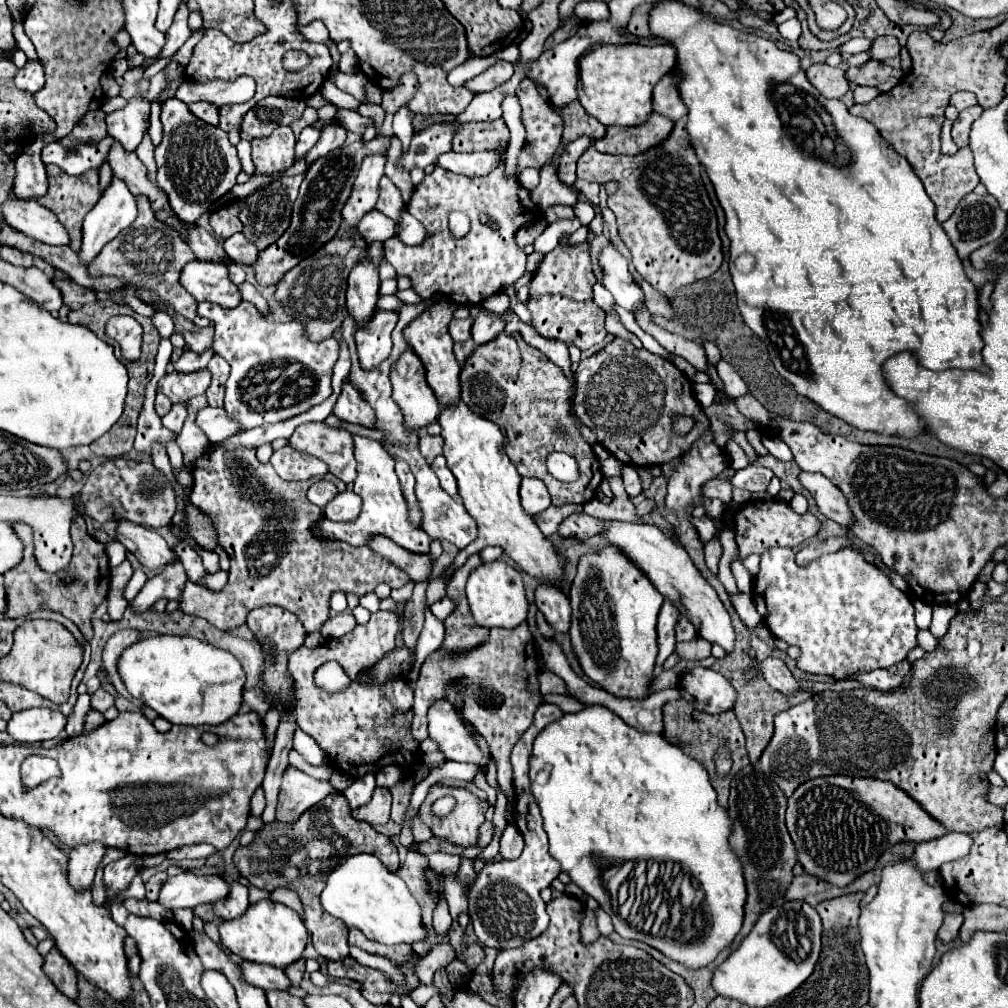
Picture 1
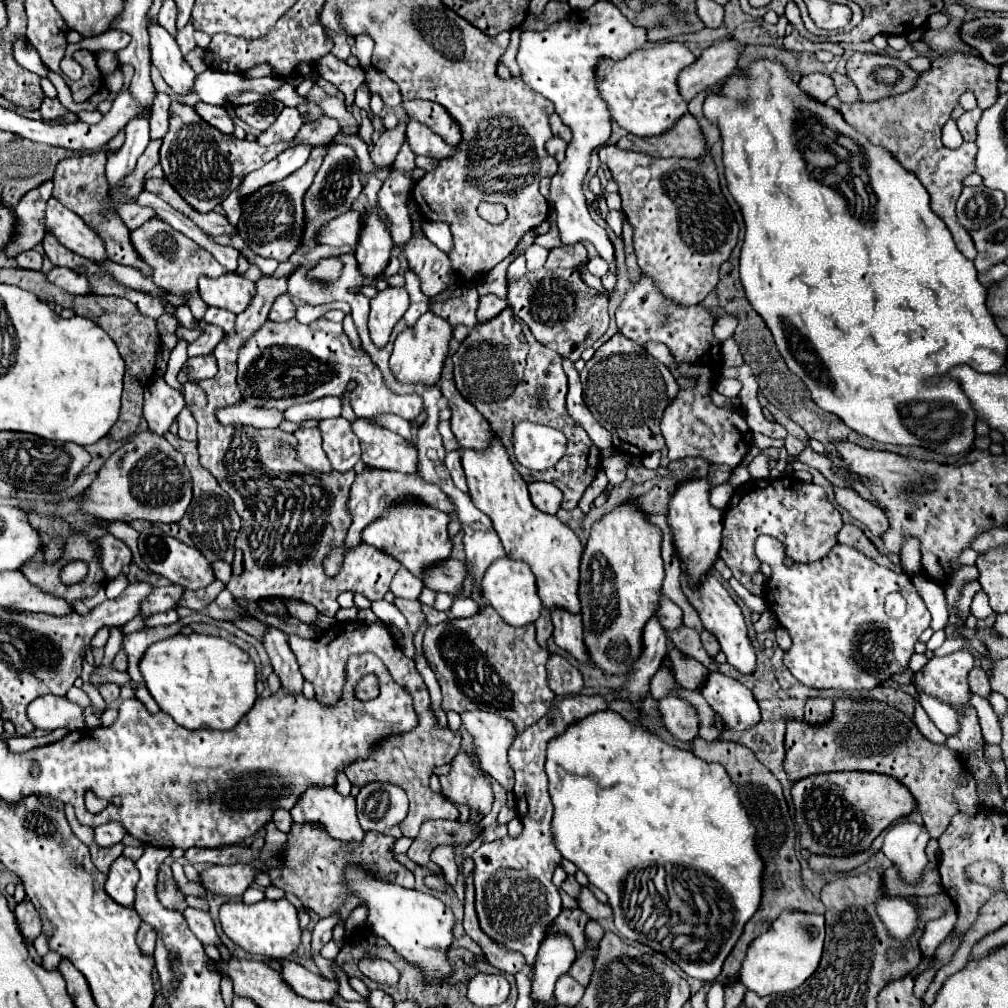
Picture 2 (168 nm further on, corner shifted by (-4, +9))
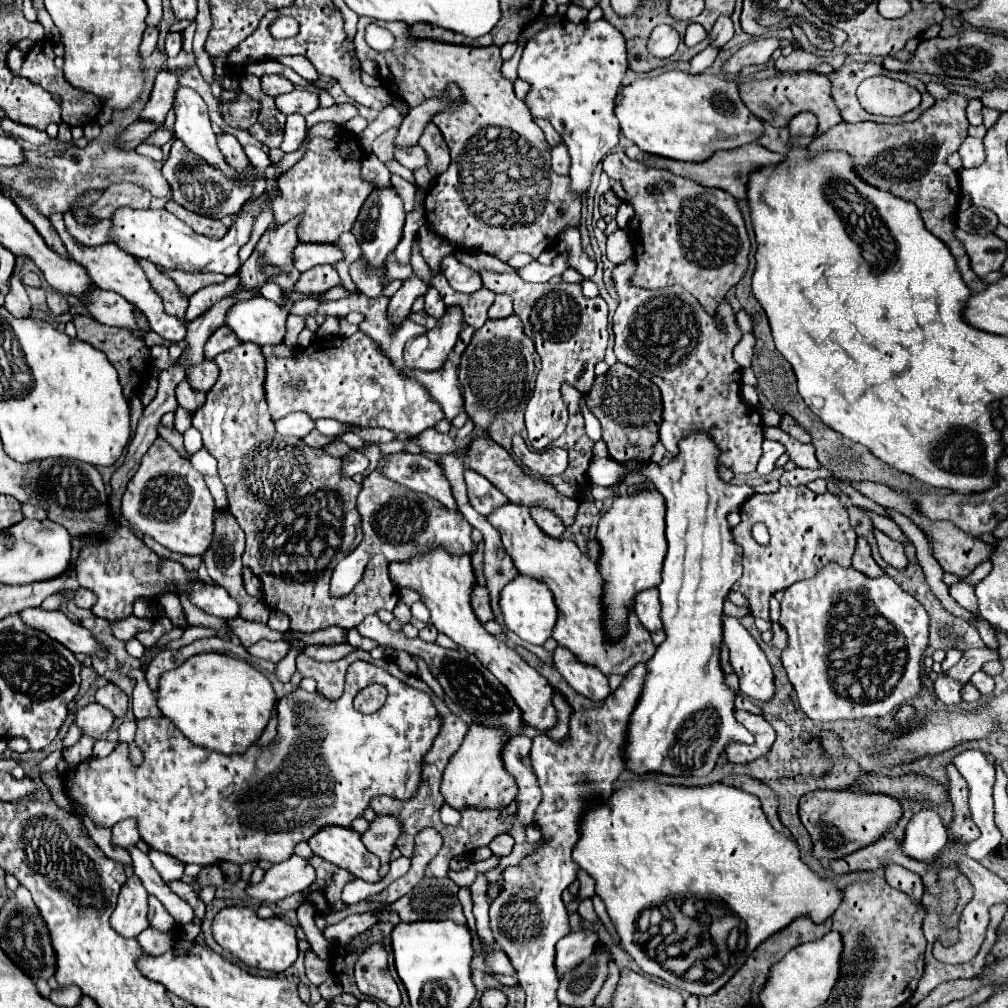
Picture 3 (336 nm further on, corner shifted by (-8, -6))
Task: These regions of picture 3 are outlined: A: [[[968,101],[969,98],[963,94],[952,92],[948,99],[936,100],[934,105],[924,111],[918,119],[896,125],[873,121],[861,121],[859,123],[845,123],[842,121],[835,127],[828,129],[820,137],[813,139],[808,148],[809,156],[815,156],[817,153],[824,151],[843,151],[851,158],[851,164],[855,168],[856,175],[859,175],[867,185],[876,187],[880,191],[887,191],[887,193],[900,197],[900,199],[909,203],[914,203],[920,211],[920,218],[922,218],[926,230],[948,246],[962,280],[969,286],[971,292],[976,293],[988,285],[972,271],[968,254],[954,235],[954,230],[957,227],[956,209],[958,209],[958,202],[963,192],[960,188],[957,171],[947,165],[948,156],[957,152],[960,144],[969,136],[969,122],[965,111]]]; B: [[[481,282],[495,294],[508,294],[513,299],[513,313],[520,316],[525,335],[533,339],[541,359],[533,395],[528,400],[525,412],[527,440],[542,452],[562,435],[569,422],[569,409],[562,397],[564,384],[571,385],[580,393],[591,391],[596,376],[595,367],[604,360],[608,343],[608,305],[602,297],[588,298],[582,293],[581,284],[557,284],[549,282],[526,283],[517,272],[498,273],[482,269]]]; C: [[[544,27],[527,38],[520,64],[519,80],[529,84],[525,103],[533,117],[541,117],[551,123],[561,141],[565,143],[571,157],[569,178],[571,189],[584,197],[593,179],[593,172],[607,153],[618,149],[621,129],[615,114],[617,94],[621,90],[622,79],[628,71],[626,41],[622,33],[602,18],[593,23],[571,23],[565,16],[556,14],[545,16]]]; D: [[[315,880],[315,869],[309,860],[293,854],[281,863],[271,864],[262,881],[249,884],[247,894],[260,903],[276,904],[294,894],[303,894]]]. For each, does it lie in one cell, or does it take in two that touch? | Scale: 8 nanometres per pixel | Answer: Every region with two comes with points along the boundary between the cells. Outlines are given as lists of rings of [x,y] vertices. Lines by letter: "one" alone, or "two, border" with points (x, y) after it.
A: one
B: one
C: one
D: one

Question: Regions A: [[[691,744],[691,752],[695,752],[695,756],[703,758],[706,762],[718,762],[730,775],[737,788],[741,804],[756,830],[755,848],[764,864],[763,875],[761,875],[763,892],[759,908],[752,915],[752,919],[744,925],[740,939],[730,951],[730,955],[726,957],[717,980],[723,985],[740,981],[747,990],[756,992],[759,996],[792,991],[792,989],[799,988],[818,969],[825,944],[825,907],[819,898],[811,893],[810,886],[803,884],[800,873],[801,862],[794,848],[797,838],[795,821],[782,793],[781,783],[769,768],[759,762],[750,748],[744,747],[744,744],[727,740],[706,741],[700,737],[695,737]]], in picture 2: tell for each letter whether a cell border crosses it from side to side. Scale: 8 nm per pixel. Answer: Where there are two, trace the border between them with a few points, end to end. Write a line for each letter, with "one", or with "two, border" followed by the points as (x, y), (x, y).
A: two, border (824, 915), (801, 910), (783, 910), (767, 929), (747, 946), (741, 959), (737, 980)

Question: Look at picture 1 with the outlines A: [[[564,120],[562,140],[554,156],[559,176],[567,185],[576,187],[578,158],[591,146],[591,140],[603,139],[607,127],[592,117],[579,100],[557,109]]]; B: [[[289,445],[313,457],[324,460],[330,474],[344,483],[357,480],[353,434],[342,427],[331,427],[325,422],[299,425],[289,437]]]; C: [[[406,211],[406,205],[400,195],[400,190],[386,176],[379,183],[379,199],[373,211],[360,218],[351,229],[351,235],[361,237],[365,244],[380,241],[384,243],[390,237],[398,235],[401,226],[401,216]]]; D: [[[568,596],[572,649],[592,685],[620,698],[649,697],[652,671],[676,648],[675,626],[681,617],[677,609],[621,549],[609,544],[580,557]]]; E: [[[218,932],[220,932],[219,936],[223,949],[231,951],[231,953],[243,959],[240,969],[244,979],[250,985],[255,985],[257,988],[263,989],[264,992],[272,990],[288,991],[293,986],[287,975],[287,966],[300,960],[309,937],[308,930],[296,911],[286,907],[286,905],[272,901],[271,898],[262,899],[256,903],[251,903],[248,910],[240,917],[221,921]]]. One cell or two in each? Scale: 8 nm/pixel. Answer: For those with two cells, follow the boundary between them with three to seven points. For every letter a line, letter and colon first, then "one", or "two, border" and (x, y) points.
A: two, border (590, 140), (584, 135), (572, 140), (560, 151), (557, 162)
B: one
C: two, border (375, 207), (386, 216), (397, 227)
D: two, border (665, 600), (659, 608), (655, 625), (655, 665)
E: two, border (243, 961), (249, 960), (274, 964), (276, 966), (286, 966)

